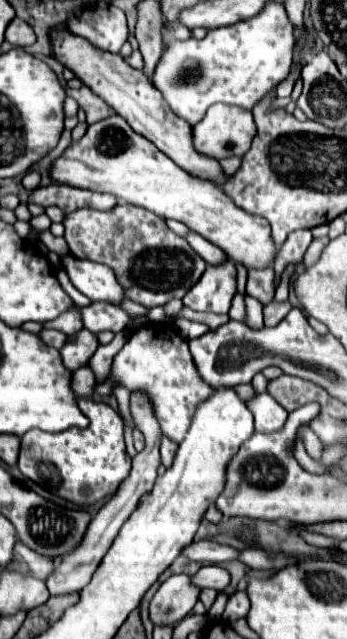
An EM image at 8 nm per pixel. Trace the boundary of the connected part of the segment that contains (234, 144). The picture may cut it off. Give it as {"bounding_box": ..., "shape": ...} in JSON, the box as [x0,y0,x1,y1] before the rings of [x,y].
{"bounding_box":[194,103,256,161],"shape":[[[226,103],[212,105],[206,111],[204,119],[194,125],[196,149],[204,155],[210,155],[210,157],[218,159],[218,161],[226,159],[226,157],[232,157],[232,155],[242,157],[248,151],[254,135],[256,135],[256,125],[254,125],[252,113],[246,111],[246,109],[240,109],[236,105],[226,105]]]}

